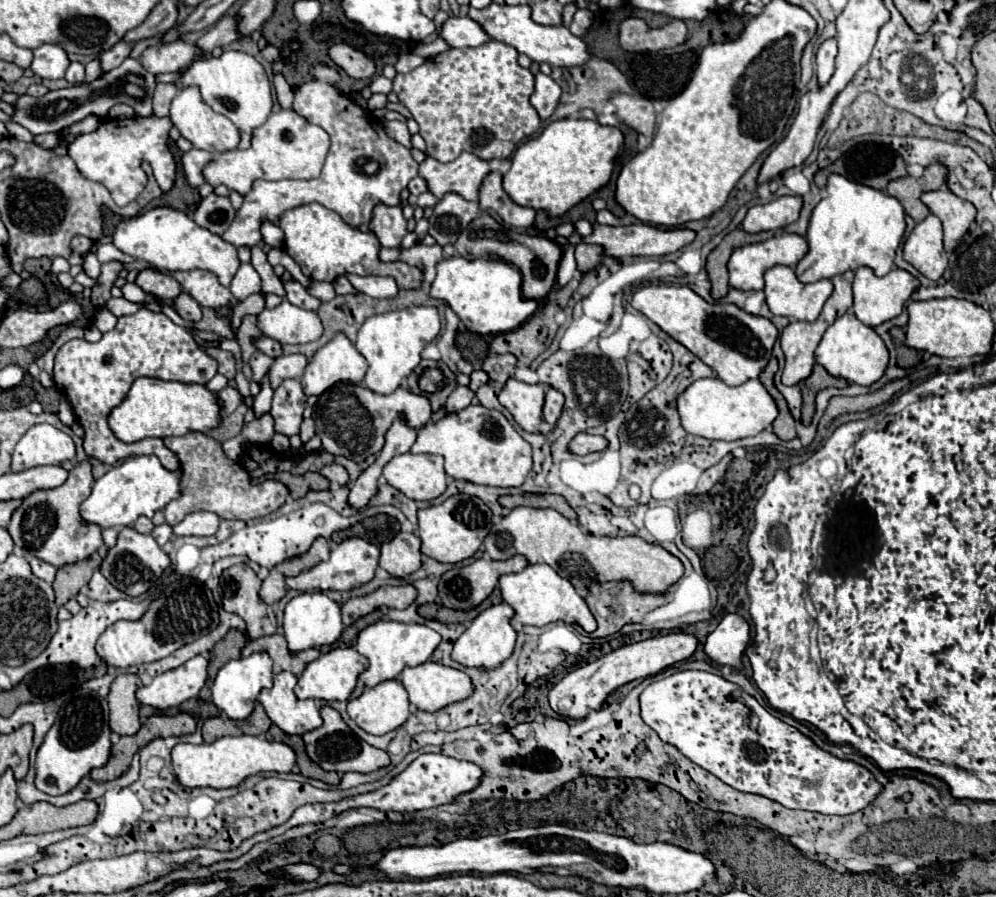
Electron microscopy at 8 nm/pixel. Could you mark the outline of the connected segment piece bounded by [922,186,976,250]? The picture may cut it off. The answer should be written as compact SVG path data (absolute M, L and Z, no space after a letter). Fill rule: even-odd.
M946 186L934 192L924 192L922 202L940 218L944 226L944 248L952 250L974 222L976 208L970 202L954 196Z

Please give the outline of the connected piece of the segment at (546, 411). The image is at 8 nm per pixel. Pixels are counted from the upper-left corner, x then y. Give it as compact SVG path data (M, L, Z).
M550 388L546 392L546 400L544 400L544 408L542 408L542 418L548 426L554 426L560 418L560 412L562 412L562 406L564 406L564 396L562 392Z

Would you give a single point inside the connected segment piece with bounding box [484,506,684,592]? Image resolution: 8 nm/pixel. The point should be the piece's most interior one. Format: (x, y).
(546, 536)

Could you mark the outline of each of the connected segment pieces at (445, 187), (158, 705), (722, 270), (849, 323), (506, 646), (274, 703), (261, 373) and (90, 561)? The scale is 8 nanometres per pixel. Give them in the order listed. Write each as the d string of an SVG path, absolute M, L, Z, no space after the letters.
M462 152L454 162L448 164L442 164L428 156L418 170L418 174L428 184L428 190L436 198L442 198L446 192L456 192L466 200L478 200L480 184L488 172L488 162L468 152Z
M194 656L182 666L158 674L148 686L136 690L136 698L156 710L166 710L182 704L188 698L198 696L208 679L208 660Z
M742 228L732 230L730 234L724 236L724 240L710 252L708 262L706 262L706 272L708 278L712 282L712 298L720 300L726 296L726 292L730 290L728 284L728 272L726 272L726 262L730 258L730 254L744 244L752 244L752 242L764 242L768 238L772 238L774 232L760 232L760 234L748 234Z
M850 310L844 316L838 316L834 324L828 326L814 354L816 362L822 364L832 376L840 376L846 378L848 382L862 386L870 386L876 380L880 380L888 366L888 348L882 342L882 338L872 328L864 326Z
M500 602L500 604L490 606L484 612L480 612L472 620L472 624L466 628L466 632L454 642L452 660L456 660L464 666L474 666L474 668L496 668L496 666L500 666L512 654L514 642L516 642L516 630L510 624L512 616L514 616L514 610L506 602Z
M280 672L274 676L274 686L262 690L258 700L264 706L268 718L286 734L304 734L322 724L320 712L314 700L298 700L294 694L296 676L292 672Z
M254 352L252 354L252 358L250 358L250 366L252 366L252 374L254 374L254 382L260 386L262 384L262 378L266 376L266 372L268 372L268 368L272 366L272 362L274 362L274 358L270 358L270 356L266 356L266 354L262 354L262 352Z
M92 554L86 560L66 564L58 568L56 580L54 580L54 592L56 592L56 606L64 606L70 598L74 598L90 580L96 568L100 568L102 558L98 554Z

